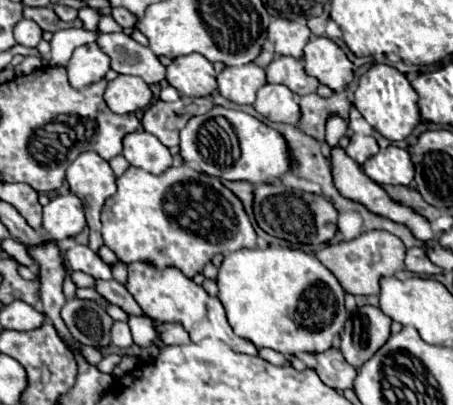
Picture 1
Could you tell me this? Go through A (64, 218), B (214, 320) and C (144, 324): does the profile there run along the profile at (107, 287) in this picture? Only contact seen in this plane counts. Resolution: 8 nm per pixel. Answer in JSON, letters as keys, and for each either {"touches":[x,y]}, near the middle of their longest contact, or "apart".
{"A":"apart","B":{"touches":[135,300]},"C":{"touches":[137,315]}}

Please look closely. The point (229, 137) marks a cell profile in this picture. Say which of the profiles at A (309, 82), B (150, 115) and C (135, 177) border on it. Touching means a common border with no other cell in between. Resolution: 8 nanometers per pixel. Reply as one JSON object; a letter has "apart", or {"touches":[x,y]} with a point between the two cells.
{"A":"apart","B":{"touches":[191,117]},"C":{"touches":[205,173]}}

